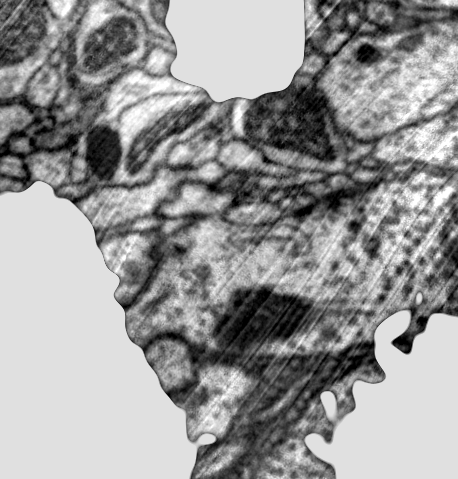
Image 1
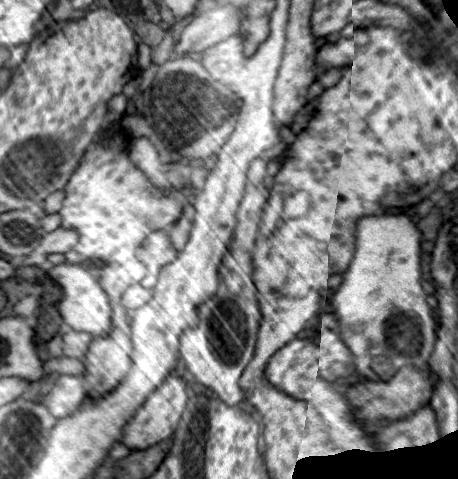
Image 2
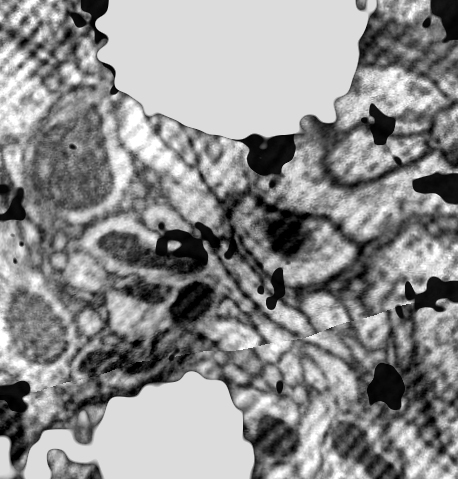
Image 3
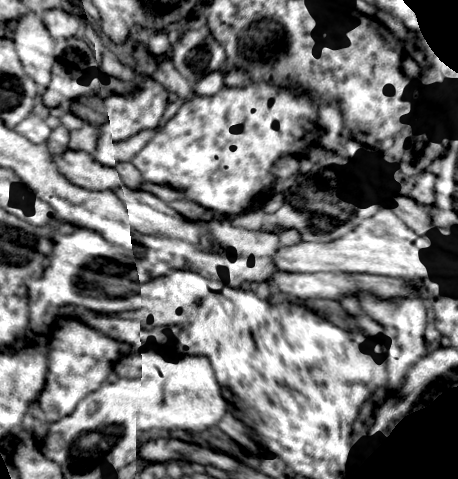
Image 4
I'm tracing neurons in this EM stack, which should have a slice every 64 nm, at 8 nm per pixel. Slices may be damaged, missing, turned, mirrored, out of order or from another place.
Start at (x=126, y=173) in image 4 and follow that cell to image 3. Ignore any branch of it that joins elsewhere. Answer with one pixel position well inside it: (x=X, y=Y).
(x=229, y=310)

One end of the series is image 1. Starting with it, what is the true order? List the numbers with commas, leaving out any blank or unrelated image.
1, 3, 2, 4

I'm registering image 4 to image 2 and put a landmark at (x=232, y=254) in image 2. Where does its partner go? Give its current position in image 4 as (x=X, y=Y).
(x=188, y=252)

